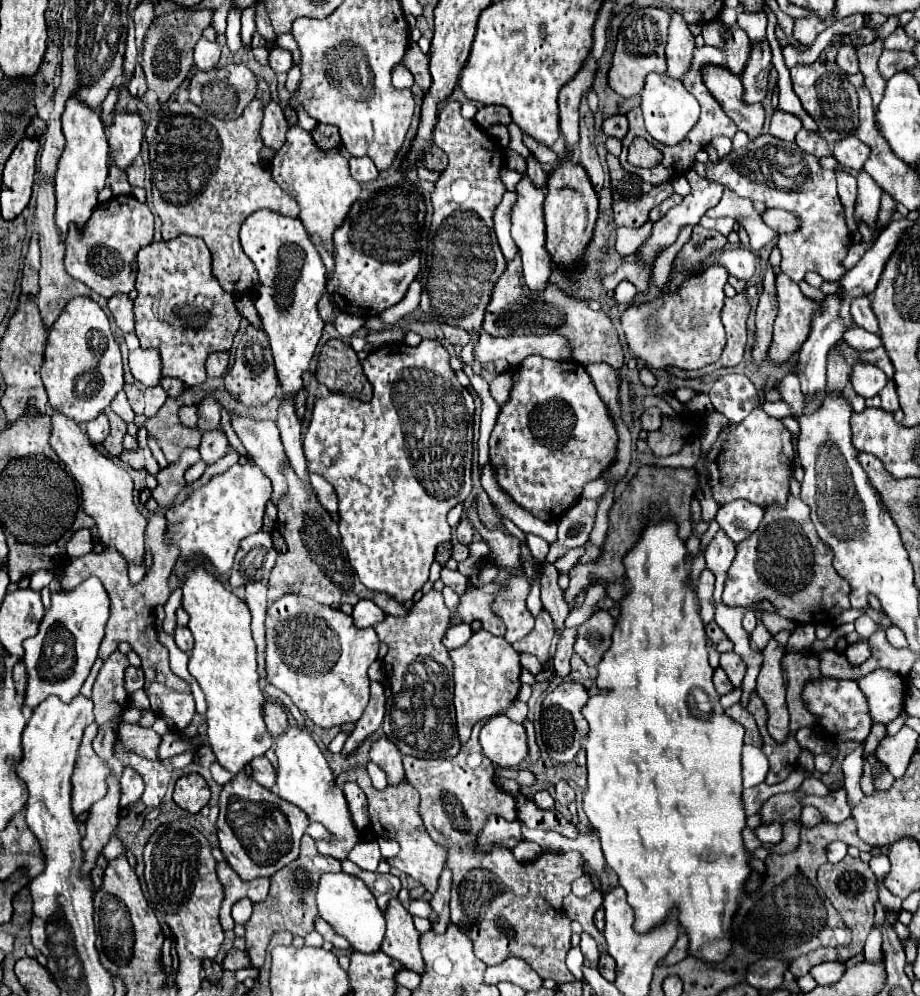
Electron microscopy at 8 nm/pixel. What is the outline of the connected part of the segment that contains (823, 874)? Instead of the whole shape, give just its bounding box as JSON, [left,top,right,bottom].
[789,857,879,979]

